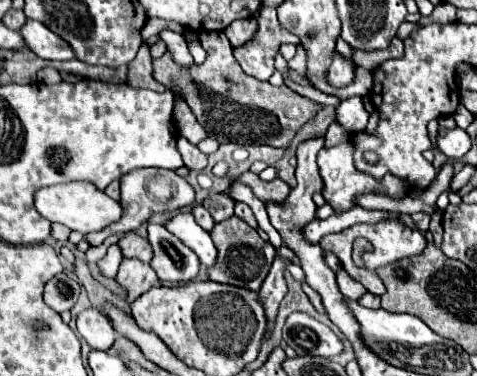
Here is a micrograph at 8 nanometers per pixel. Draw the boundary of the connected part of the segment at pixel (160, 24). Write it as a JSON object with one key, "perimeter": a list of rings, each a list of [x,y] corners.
{"perimeter":[[[157,17],[149,18],[141,31],[142,39],[147,41],[149,37],[159,35],[161,30],[165,28],[169,28],[170,30],[181,34],[185,30],[185,28],[177,22],[167,21]]]}

